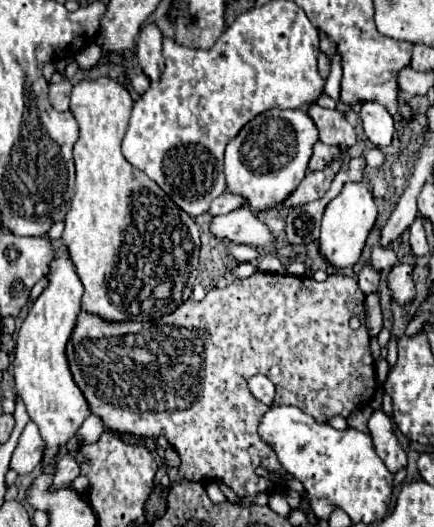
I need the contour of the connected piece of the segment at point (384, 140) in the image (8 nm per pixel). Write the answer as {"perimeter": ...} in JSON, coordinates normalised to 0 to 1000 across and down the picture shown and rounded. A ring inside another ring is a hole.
{"perimeter":[[[859,194],[836,197],[832,231],[836,231],[846,262],[864,277],[882,281],[882,277],[901,273],[901,262],[910,254],[910,235],[906,235],[906,224],[896,220],[896,213],[878,197],[859,197]]]}

